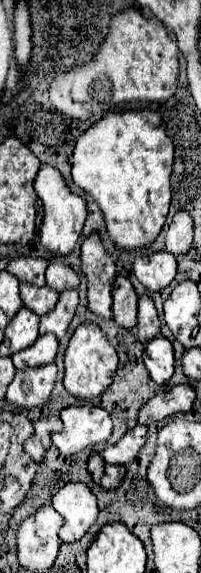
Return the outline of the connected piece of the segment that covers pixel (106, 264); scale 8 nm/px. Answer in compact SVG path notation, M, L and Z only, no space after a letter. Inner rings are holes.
M91 235L81 245L81 269L87 277L89 311L111 319L111 285L115 281L115 261L105 253L99 235Z

